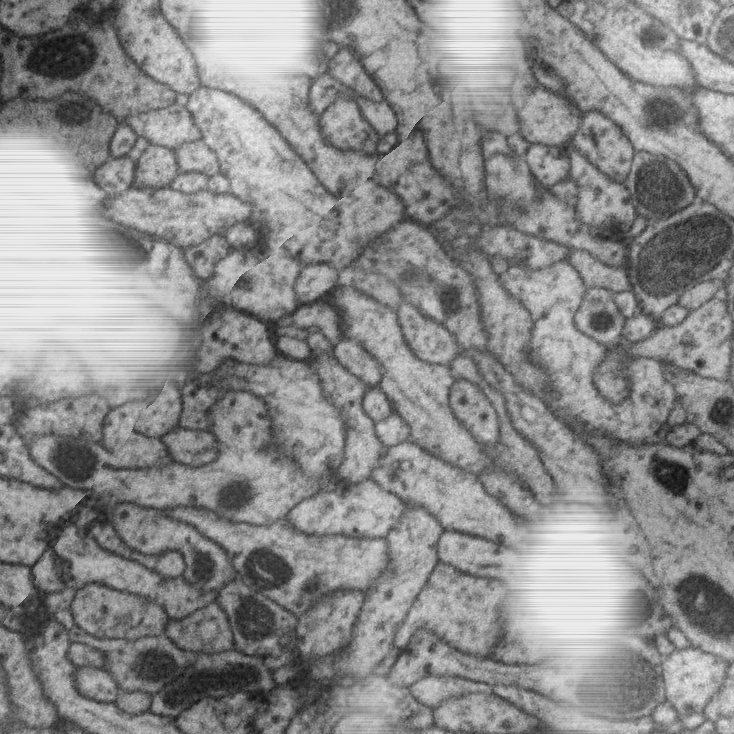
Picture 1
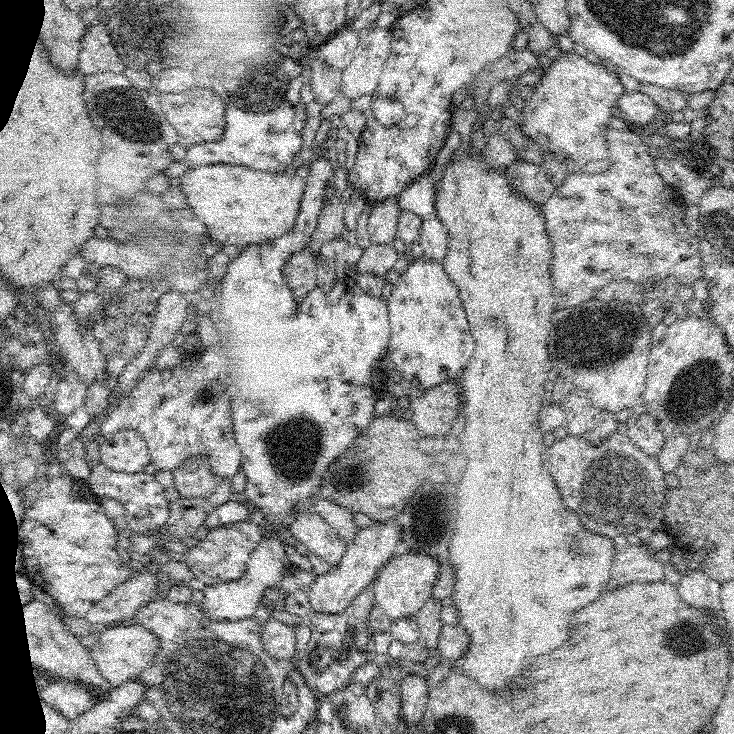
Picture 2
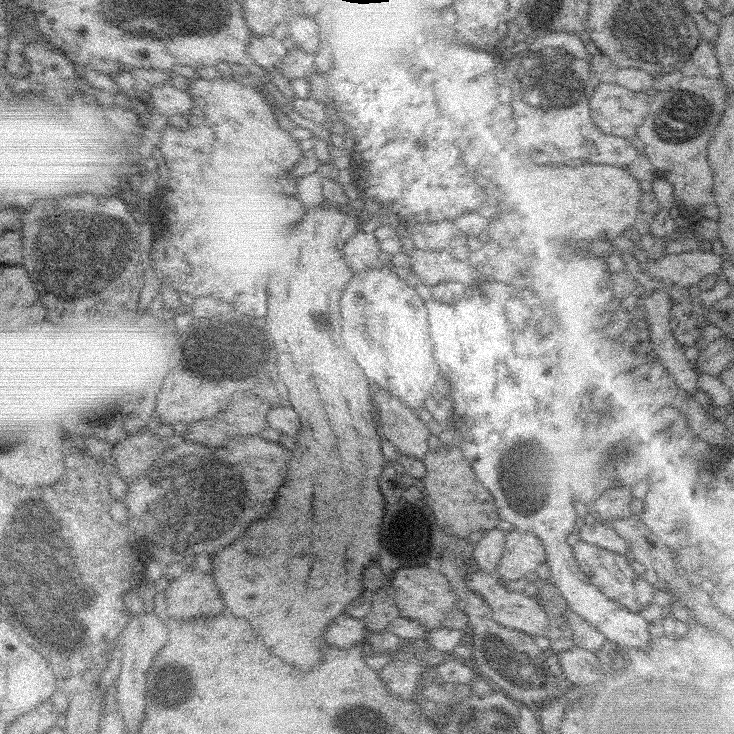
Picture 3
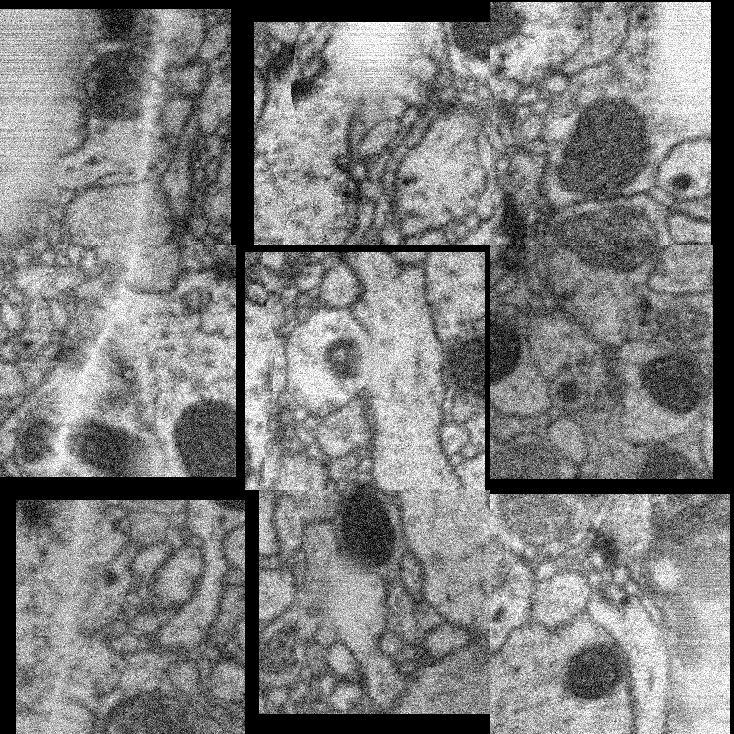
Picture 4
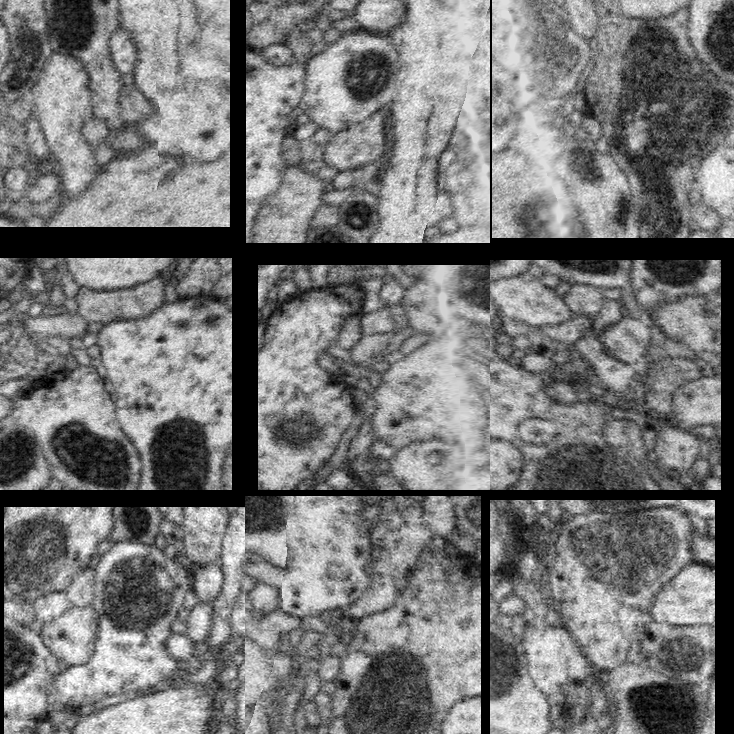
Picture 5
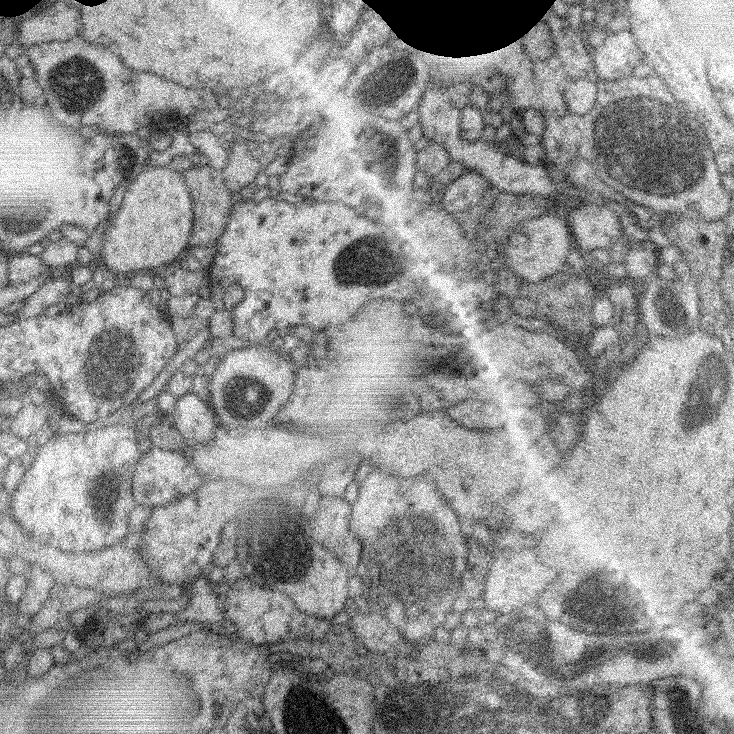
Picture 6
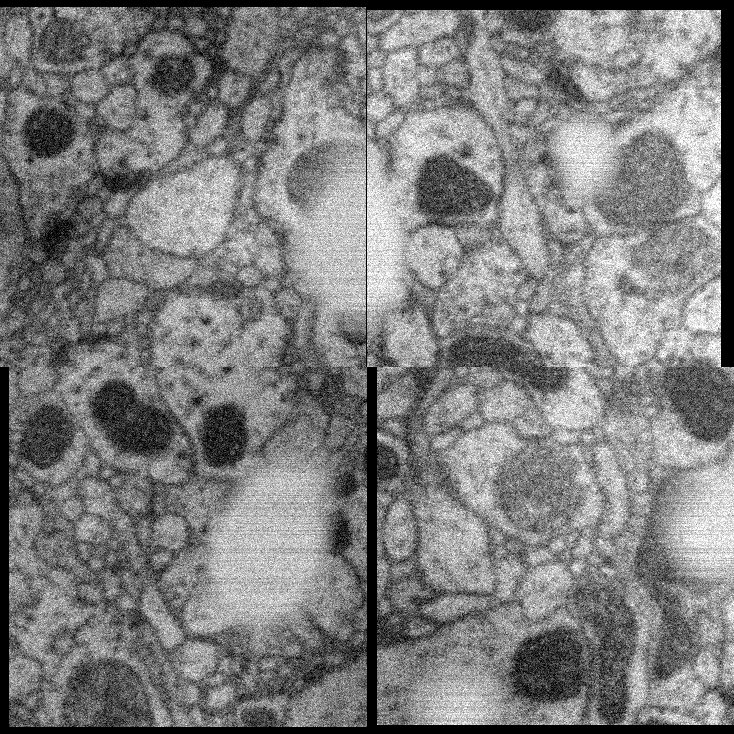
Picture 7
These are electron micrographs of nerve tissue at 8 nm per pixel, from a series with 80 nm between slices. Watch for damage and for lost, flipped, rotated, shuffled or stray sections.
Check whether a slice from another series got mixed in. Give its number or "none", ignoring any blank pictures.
1

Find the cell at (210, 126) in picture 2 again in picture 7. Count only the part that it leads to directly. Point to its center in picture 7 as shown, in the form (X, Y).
(117, 109)

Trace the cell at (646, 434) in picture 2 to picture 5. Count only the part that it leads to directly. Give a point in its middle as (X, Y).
(583, 19)

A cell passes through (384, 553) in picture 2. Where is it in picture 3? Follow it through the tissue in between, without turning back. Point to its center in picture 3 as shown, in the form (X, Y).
(516, 611)

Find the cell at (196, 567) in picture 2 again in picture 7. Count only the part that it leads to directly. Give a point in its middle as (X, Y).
(169, 534)

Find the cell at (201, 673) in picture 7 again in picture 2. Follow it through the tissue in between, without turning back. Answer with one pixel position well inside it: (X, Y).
(279, 641)

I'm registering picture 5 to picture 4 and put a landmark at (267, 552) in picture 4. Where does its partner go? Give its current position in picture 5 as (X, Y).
(716, 357)

